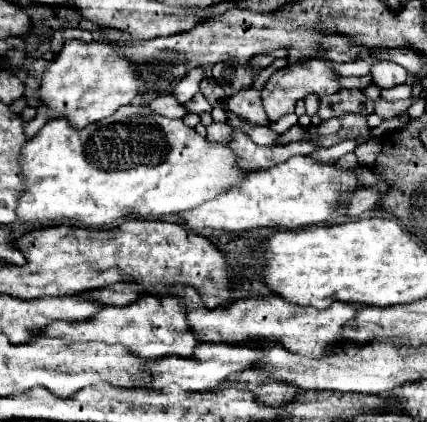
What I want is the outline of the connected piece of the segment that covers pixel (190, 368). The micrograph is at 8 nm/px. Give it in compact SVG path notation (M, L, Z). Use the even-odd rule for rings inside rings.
M202 343L194 359L178 359L168 355L166 359L148 363L148 371L154 375L154 389L162 389L162 383L176 383L186 391L210 391L218 389L230 375L256 367L256 361L264 355L264 349L252 345L232 345L232 343Z

